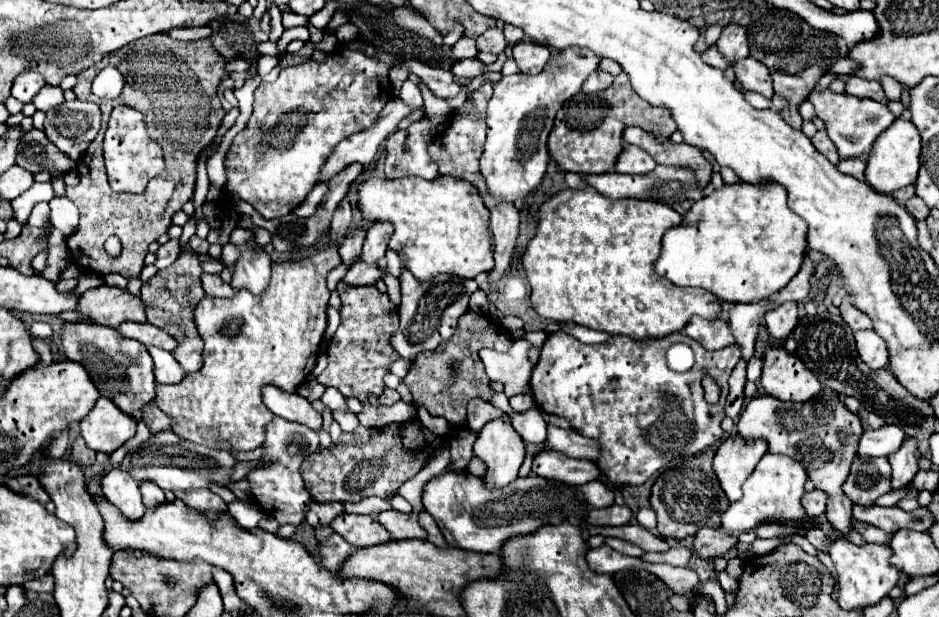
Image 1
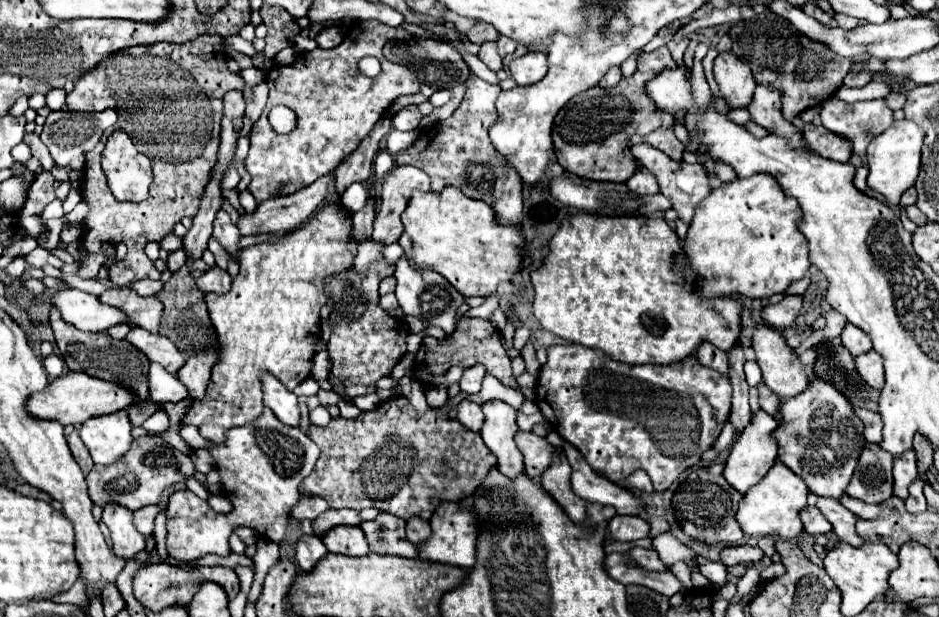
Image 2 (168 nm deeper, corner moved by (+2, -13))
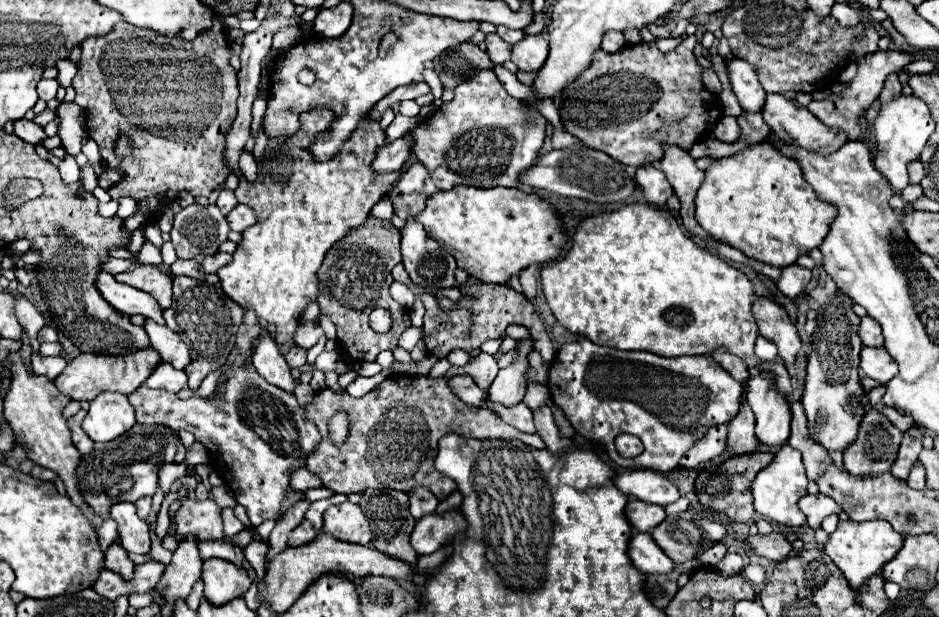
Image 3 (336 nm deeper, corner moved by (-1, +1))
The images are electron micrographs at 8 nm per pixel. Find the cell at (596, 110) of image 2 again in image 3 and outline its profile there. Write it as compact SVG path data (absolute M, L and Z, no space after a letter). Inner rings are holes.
M688 36L678 48L670 52L660 52L654 42L626 46L624 52L616 56L606 56L604 50L596 52L592 68L588 68L580 80L568 84L558 100L558 112L564 130L576 136L584 146L606 152L610 158L626 166L648 166L660 160L662 142L690 150L692 144L708 132L708 128L714 128L722 112L720 100L712 96L700 80L700 66L692 54L694 46L696 36Z

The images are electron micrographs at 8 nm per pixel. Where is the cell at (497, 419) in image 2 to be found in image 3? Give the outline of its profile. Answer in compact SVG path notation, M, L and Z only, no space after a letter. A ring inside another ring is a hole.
M522 340L518 344L518 360L498 372L496 380L492 382L490 390L486 392L486 396L492 404L510 408L510 406L516 406L518 402L522 402L522 398L526 394L526 370L528 370L526 356L530 350L532 350L532 340Z

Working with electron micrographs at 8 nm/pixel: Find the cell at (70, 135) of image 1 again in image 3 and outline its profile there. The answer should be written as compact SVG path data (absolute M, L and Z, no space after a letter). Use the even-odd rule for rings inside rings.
M62 102L56 110L60 118L58 136L62 140L62 148L68 154L78 154L82 148L82 140L86 138L86 116L84 110L74 102Z

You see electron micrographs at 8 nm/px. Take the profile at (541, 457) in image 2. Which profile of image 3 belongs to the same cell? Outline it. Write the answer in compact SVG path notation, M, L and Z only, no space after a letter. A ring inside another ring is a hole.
M486 400L486 406L492 412L496 412L506 424L518 428L520 432L526 432L526 434L534 434L536 432L534 418L532 418L532 410L524 402L516 404L516 408L492 408L492 404L488 404L488 400Z

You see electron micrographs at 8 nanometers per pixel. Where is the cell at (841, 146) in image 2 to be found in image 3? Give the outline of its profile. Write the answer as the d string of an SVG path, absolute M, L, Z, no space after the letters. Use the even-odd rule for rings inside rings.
M878 50L874 54L866 54L864 58L858 60L858 74L856 78L846 84L848 92L844 96L830 96L822 102L810 102L808 104L808 110L826 126L830 128L838 128L838 130L844 130L848 140L858 140L860 138L860 116L870 108L870 104L876 100L876 96L880 94L880 88L884 84L884 78L892 72L900 72L908 62L912 62L914 56L912 54L906 54L906 52L900 52L900 50Z

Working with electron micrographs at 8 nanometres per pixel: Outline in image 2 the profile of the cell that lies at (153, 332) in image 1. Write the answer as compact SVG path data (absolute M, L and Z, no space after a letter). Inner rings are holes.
M133 328L127 334L127 340L137 346L151 362L159 362L169 374L177 374L177 370L183 366L185 358L183 354L177 350L177 346L159 334L149 334L147 330L141 328Z

